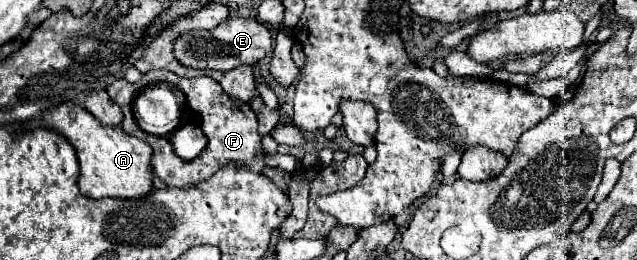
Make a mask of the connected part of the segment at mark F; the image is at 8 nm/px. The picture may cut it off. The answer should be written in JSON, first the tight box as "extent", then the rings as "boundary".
{"extent":[107,70,263,188],"boundary":[[[151,70],[147,74],[141,76],[141,80],[145,80],[147,84],[157,84],[157,82],[167,82],[167,84],[173,84],[177,88],[183,90],[183,94],[187,96],[187,102],[189,106],[199,112],[201,116],[201,126],[203,126],[203,132],[207,136],[207,148],[201,152],[201,156],[197,156],[195,160],[189,160],[185,162],[183,158],[179,158],[175,152],[173,152],[173,146],[165,140],[165,138],[155,138],[153,134],[143,134],[143,130],[139,130],[135,118],[133,118],[133,98],[137,94],[139,84],[130,84],[127,80],[115,80],[109,88],[107,88],[107,94],[109,98],[121,108],[123,112],[123,122],[121,122],[121,128],[147,142],[151,148],[153,148],[153,156],[151,156],[151,166],[153,170],[157,172],[157,176],[167,184],[167,186],[173,186],[173,188],[183,188],[187,184],[199,184],[201,180],[207,180],[211,178],[219,168],[227,166],[229,162],[241,162],[241,164],[251,164],[253,158],[263,150],[261,146],[261,136],[257,132],[257,118],[255,118],[255,112],[249,104],[245,102],[239,102],[239,100],[233,100],[231,96],[227,96],[223,92],[223,88],[209,76],[199,76],[199,78],[181,78],[177,74],[171,74],[167,70]]]}

